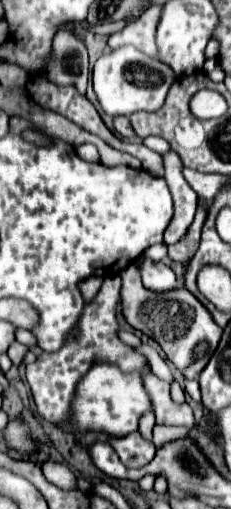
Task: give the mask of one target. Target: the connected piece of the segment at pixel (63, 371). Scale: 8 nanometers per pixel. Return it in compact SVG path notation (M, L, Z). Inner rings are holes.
M110 276L104 280L96 298L84 306L80 316L80 332L78 336L70 336L68 342L58 352L44 352L38 356L34 364L26 366L26 378L32 390L32 398L38 414L48 422L64 422L68 420L68 408L72 402L72 394L80 378L88 372L88 366L94 362L116 362L124 372L142 370L146 358L140 352L134 352L130 346L118 340L118 324L116 324L116 306L120 302L120 276Z

